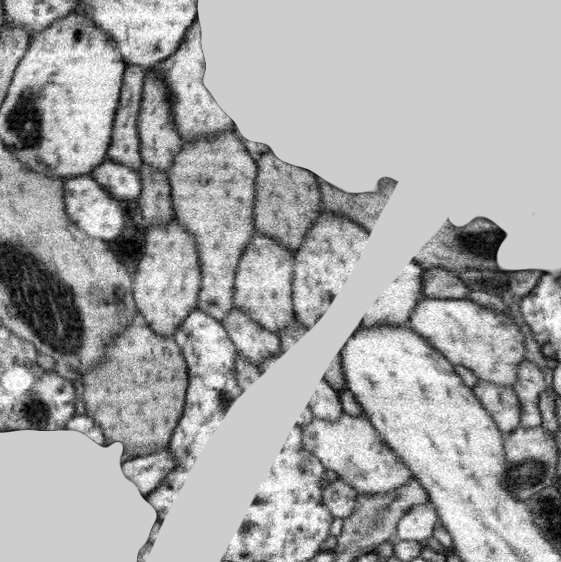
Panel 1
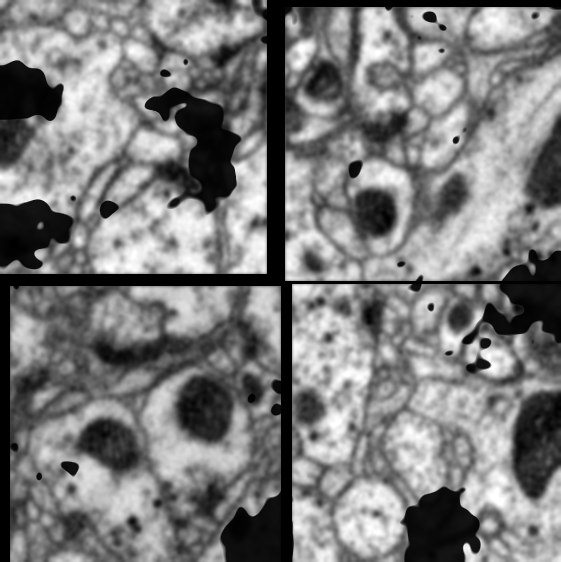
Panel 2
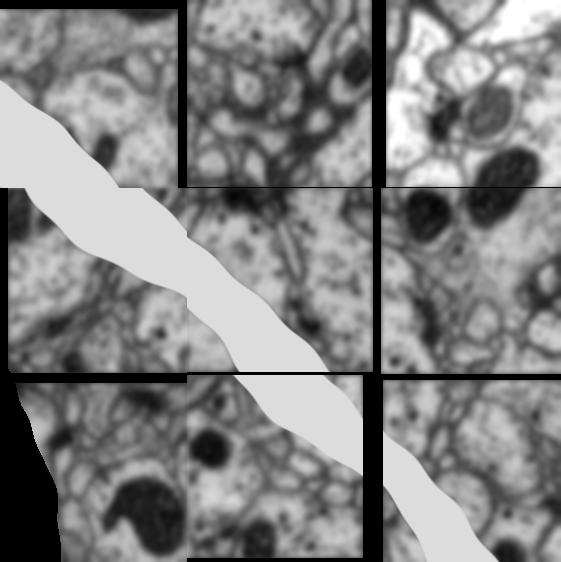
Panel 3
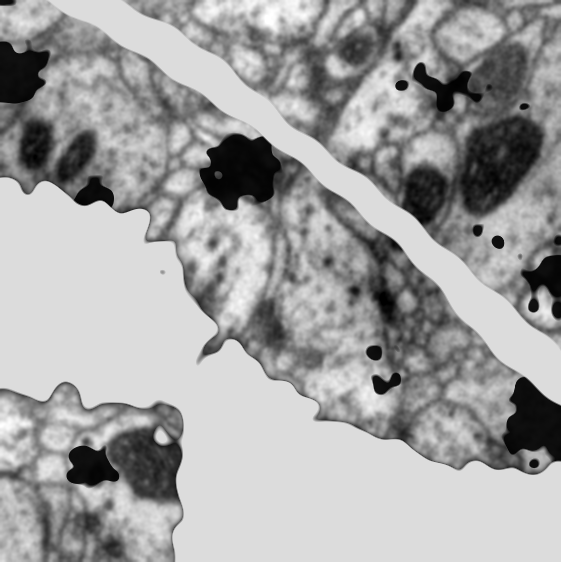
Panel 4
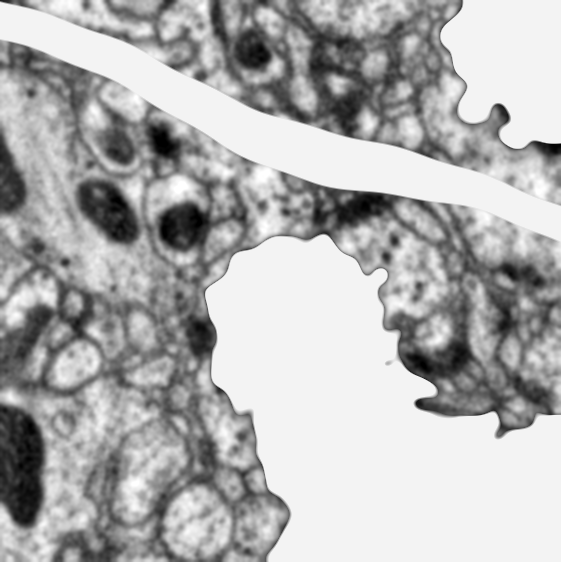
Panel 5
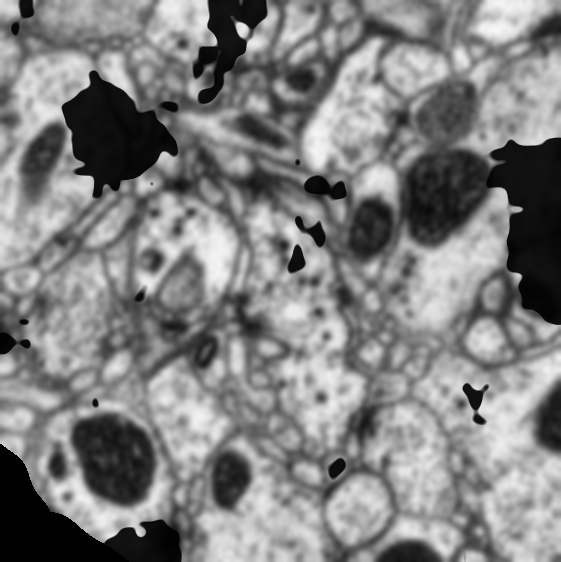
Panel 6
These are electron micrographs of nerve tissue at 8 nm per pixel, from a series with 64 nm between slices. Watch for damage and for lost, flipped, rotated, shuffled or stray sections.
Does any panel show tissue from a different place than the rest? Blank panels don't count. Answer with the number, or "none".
1

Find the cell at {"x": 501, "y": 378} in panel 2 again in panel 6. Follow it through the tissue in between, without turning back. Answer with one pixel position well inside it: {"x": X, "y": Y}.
{"x": 485, "y": 341}

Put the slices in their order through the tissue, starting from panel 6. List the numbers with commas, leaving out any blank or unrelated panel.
6, 4, 3, 5, 2

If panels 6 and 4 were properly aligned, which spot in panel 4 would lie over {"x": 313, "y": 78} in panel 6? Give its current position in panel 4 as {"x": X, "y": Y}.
{"x": 362, "y": 50}

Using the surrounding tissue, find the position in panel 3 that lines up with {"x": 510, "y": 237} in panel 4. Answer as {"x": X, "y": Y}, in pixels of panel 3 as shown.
{"x": 518, "y": 254}

